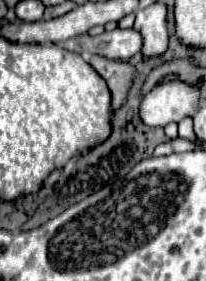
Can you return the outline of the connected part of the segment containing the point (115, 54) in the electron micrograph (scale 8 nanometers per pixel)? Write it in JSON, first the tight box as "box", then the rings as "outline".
{"box":[80,30,142,60],"outline":[[[112,30],[100,36],[80,36],[80,48],[112,60],[130,60],[142,48],[142,36],[136,30]]]}

